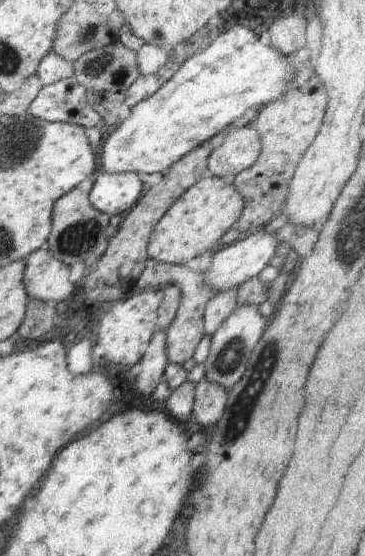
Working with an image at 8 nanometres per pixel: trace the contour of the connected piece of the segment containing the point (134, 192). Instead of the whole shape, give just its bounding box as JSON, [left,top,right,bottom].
[88,171,146,217]

